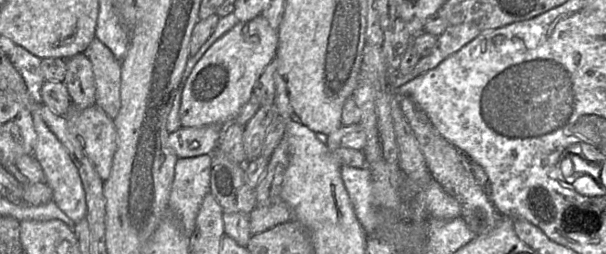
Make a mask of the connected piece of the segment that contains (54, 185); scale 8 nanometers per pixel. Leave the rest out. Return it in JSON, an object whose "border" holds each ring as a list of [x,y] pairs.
{"border":[[[37,112],[32,113],[33,123],[37,134],[37,141],[33,156],[40,163],[45,182],[52,189],[53,201],[75,223],[87,215],[87,201],[79,171],[71,160],[70,155],[61,141],[52,132],[42,117]]]}

